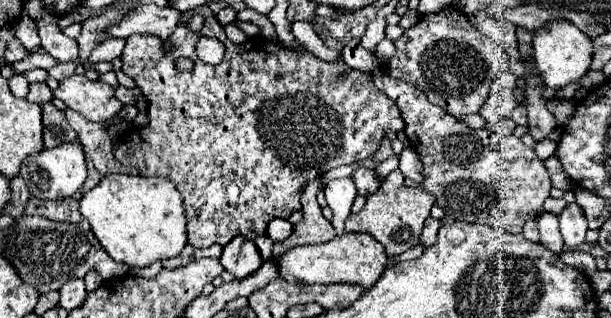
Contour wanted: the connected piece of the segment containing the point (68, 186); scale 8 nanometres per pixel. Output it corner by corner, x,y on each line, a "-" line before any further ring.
78,141
64,143
54,149
44,149
38,155
30,155
28,159
24,159
22,169
20,169
20,177
26,181
30,195
38,199
52,199
52,201
74,195
82,187
86,175
88,175
86,159
84,159
82,145

